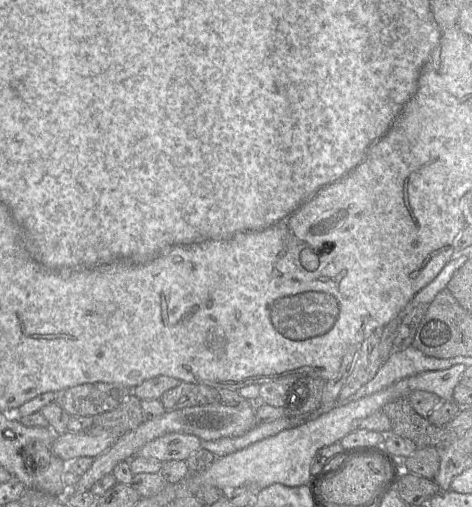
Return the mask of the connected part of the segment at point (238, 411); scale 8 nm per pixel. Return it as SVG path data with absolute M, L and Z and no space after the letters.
M217 402L166 411L151 420L145 420L136 429L118 437L116 442L109 449L95 457L89 470L80 476L75 488L68 489L68 491L90 490L103 476L112 473L118 463L132 458L146 443L168 433L188 433L206 441L242 436L257 425L256 403L257 402L250 402L248 406L229 406Z

